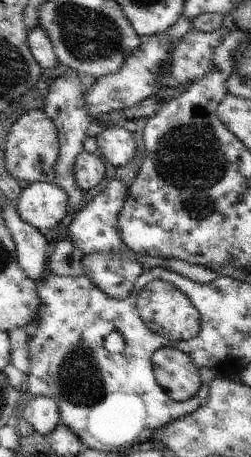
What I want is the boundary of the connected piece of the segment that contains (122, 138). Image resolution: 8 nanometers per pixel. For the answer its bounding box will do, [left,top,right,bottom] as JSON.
[96,127,136,167]

